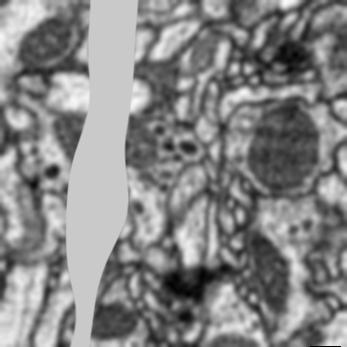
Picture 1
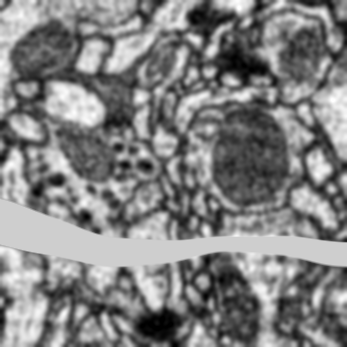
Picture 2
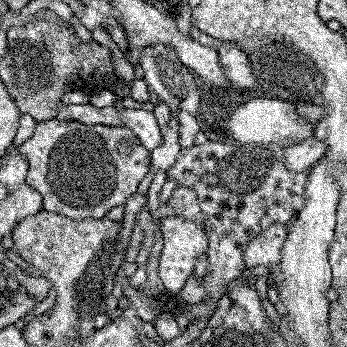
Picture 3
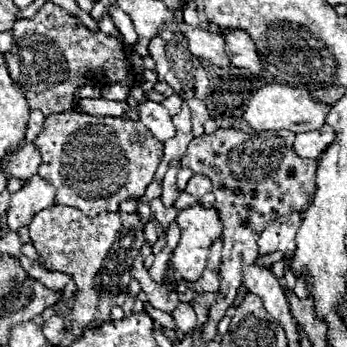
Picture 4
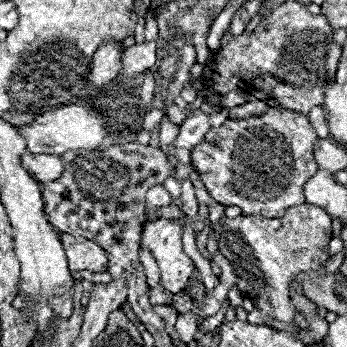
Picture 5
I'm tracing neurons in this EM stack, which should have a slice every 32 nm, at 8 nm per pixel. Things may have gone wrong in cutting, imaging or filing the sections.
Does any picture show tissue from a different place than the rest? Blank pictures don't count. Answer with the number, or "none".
none

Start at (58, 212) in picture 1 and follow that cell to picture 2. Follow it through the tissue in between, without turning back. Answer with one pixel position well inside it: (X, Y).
(60, 265)

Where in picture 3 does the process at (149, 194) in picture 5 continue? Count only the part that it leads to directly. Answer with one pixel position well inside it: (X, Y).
(184, 200)

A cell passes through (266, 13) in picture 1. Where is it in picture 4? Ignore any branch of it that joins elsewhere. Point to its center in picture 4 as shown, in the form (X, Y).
(101, 7)

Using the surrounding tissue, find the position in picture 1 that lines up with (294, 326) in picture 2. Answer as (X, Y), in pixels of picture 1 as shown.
(322, 285)

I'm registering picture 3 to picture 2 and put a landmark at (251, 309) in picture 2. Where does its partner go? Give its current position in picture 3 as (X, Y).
(77, 290)

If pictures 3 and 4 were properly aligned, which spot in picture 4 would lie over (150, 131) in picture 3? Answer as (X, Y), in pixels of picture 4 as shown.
(162, 122)

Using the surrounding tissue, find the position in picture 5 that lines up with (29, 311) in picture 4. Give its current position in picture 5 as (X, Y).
(340, 306)

